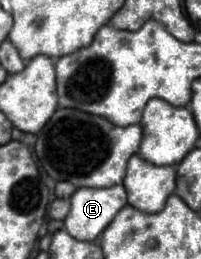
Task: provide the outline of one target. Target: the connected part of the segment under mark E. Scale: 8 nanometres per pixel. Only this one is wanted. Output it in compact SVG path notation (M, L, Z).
M124 186L78 188L72 194L72 206L64 220L64 226L76 240L94 242L124 206Z

